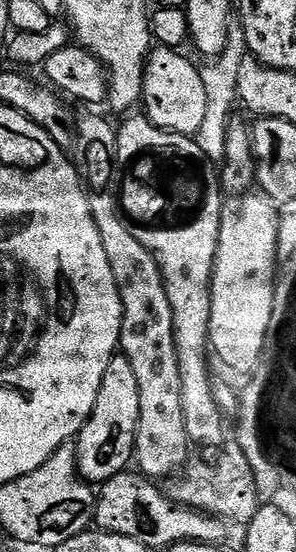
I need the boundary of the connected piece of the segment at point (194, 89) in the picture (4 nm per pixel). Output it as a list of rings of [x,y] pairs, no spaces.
[[[153,45],[148,51],[148,59],[144,65],[144,97],[142,99],[143,113],[158,128],[168,133],[178,133],[191,138],[202,128],[202,119],[206,116],[206,84],[202,84],[201,67],[195,66],[186,55],[175,46]]]

